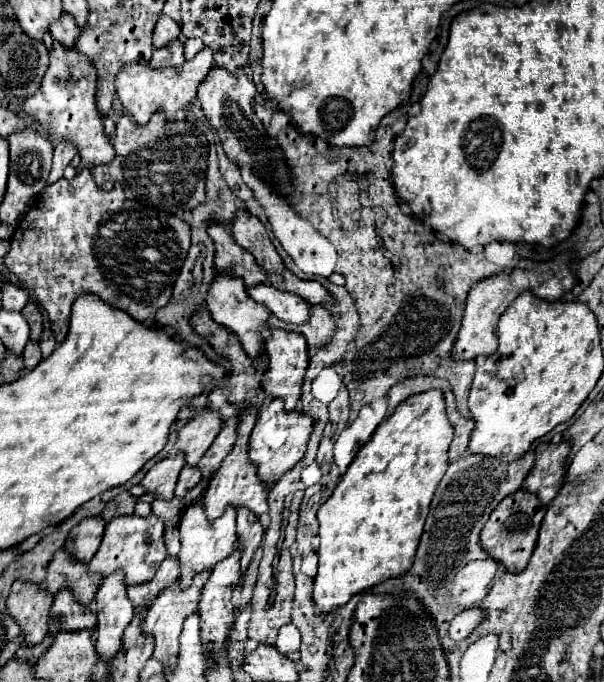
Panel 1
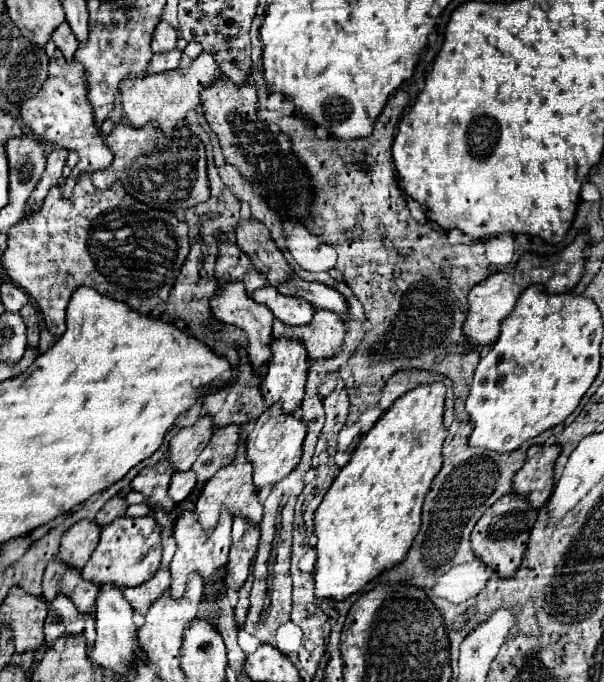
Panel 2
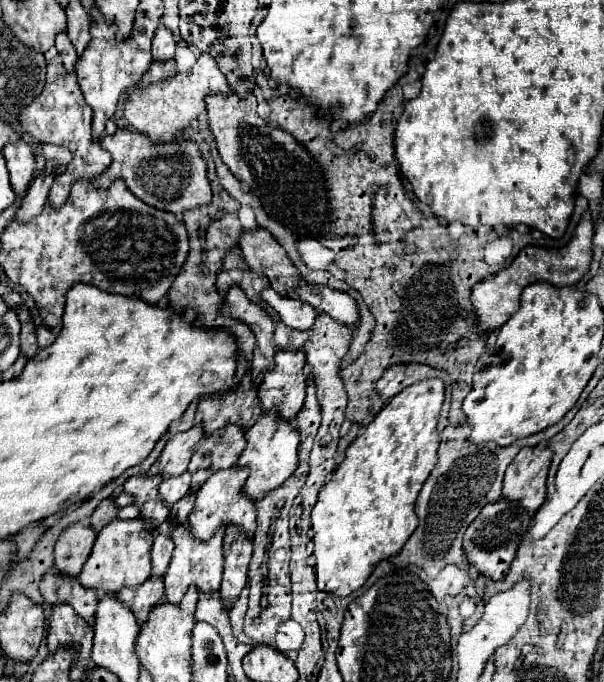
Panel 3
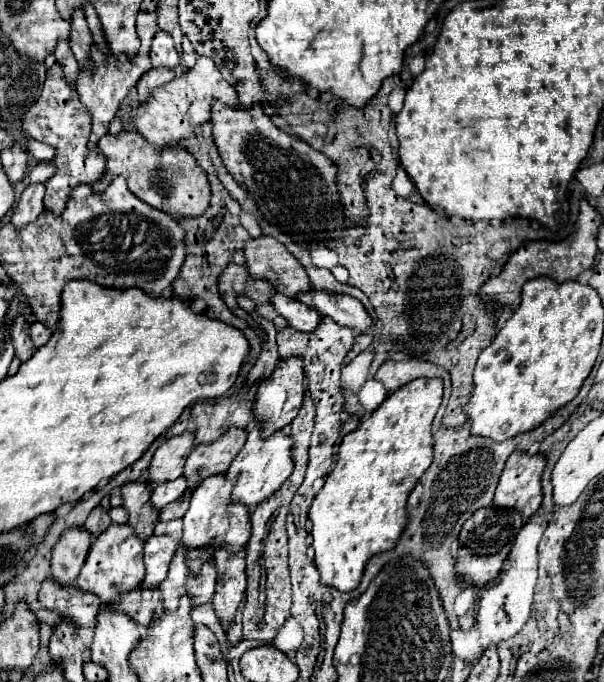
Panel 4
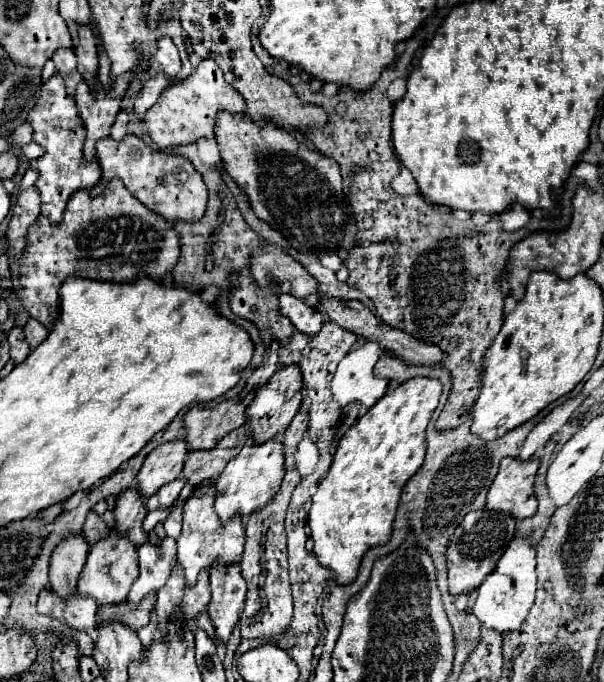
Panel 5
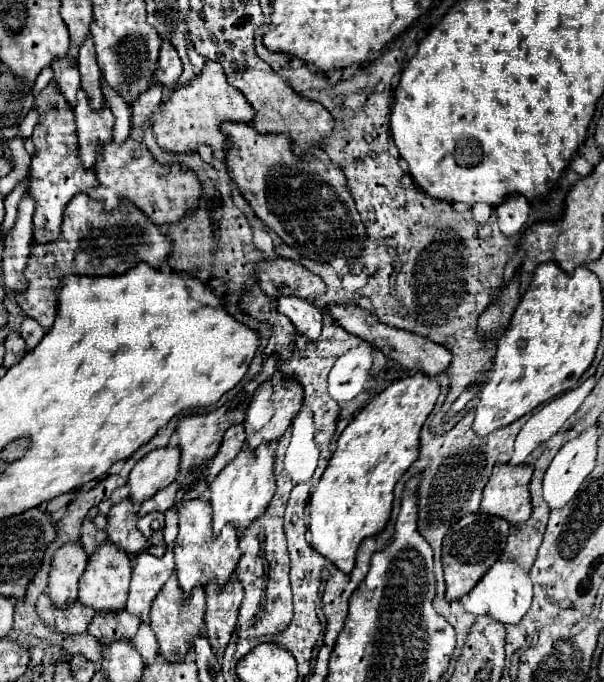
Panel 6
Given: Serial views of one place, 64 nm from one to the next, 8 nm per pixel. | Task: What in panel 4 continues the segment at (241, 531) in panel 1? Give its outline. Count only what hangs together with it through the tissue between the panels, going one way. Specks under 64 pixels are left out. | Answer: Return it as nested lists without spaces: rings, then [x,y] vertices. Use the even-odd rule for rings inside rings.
[[[224,546],[216,550],[218,584],[214,596],[214,610],[224,628],[236,614],[236,608],[246,590],[246,550],[228,552]]]

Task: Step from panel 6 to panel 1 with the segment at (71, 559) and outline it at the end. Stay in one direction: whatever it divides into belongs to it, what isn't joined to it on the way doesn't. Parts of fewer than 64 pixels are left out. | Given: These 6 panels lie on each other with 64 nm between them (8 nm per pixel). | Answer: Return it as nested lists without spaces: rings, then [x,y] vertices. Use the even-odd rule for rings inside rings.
[[[100,516],[84,518],[80,524],[76,524],[76,528],[72,528],[70,538],[66,540],[68,552],[72,552],[80,562],[88,564],[102,542],[104,526],[106,522]]]

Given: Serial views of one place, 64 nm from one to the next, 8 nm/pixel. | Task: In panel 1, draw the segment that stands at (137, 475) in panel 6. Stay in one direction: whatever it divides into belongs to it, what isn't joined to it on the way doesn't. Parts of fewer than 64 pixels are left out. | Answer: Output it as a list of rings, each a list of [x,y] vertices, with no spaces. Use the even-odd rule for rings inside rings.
[[[202,410],[192,420],[188,420],[178,432],[176,448],[186,450],[186,464],[196,466],[200,456],[210,448],[224,422],[216,410]]]

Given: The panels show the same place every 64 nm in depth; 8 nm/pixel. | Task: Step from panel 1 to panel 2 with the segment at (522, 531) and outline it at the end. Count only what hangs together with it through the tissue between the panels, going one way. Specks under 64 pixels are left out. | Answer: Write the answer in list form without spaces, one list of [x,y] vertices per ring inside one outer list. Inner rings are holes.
[[[506,494],[502,496],[492,508],[486,510],[486,514],[480,518],[472,532],[472,548],[476,556],[490,568],[494,568],[496,574],[508,578],[512,576],[524,558],[524,552],[528,548],[530,530],[534,528],[534,522],[538,518],[538,508],[528,506],[526,496],[520,494]]]

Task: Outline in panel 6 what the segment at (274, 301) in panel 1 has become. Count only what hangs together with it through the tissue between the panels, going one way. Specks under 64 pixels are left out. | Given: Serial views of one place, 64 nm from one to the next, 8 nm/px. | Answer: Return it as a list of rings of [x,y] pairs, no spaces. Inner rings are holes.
[[[280,296],[278,298],[278,312],[288,316],[296,330],[308,338],[318,338],[322,332],[322,312],[306,300],[296,296]]]

